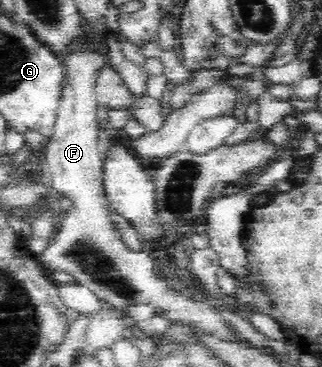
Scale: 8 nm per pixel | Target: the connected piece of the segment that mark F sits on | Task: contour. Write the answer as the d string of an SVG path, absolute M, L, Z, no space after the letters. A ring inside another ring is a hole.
M88 48L87 50L81 51L67 51L73 52L73 54L68 54L65 59L62 59L63 64L66 68L66 75L64 77L64 86L62 90L62 97L59 101L59 107L57 111L57 118L55 121L55 128L53 134L49 137L50 141L48 143L46 152L46 159L43 162L44 164L44 175L51 181L51 187L53 187L54 191L59 195L63 195L64 197L68 197L71 199L73 205L72 207L64 214L64 216L59 217L57 221L57 228L54 237L50 240L50 244L44 244L39 247L39 254L37 255L38 261L43 264L46 268L53 269L55 272L68 273L74 277L75 282L79 285L84 285L87 289L90 289L101 301L104 303L108 303L110 307L114 308L126 308L131 305L136 304L145 304L145 305L153 305L155 309L157 309L158 315L165 315L168 317L169 321L179 321L184 325L195 325L197 327L197 331L199 333L211 333L211 335L215 335L216 337L230 337L230 330L228 330L228 326L222 322L222 318L220 318L219 312L215 310L212 306L208 306L206 303L196 303L196 301L190 301L190 299L185 299L179 295L179 292L174 290L172 287L165 285L160 279L158 279L156 273L154 273L154 265L152 265L152 257L150 257L146 248L141 251L134 251L128 248L126 240L122 238L122 235L115 229L115 224L111 219L111 208L109 205L108 198L105 194L105 189L102 183L102 157L100 157L100 153L98 152L98 131L99 131L99 121L97 116L98 111L98 100L94 97L94 83L96 83L96 77L98 77L98 71L100 71L100 67L104 65L104 58L100 56L100 53L94 52L94 48Z

